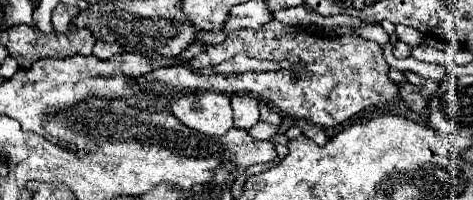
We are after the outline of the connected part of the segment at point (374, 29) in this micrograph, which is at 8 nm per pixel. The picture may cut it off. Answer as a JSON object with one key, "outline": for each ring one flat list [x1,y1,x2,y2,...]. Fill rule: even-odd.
{"outline":[[361,24,361,26,353,28,353,32,355,32,355,36,363,36,363,38,369,38,369,40,375,40,379,46,389,42,389,36,381,28,381,24]]}

